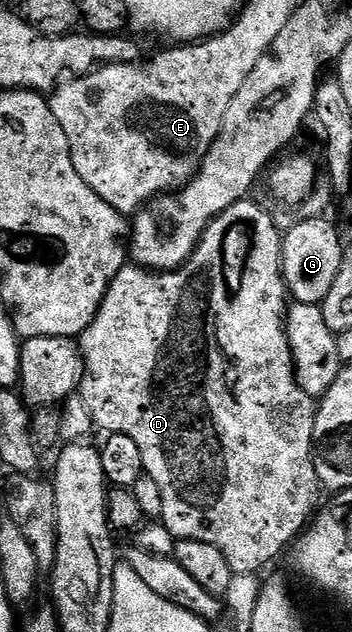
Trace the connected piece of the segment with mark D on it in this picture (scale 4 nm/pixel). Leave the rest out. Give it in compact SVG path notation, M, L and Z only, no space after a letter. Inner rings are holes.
M250 198L237 200L228 206L228 210L221 212L204 230L190 259L185 260L179 268L156 272L149 268L139 268L133 262L123 264L116 278L112 278L96 318L76 340L78 350L82 353L80 394L84 398L84 406L88 406L88 414L92 414L95 429L102 431L103 428L106 434L128 434L128 438L140 446L145 475L151 476L159 484L160 494L164 494L160 523L171 532L175 541L195 540L216 546L220 554L228 558L228 566L236 574L258 572L265 564L272 563L285 548L287 551L320 504L320 485L312 459L316 400L301 388L294 376L290 343L286 337L288 293L282 277L283 233L280 228L278 232L273 218L252 201Z

